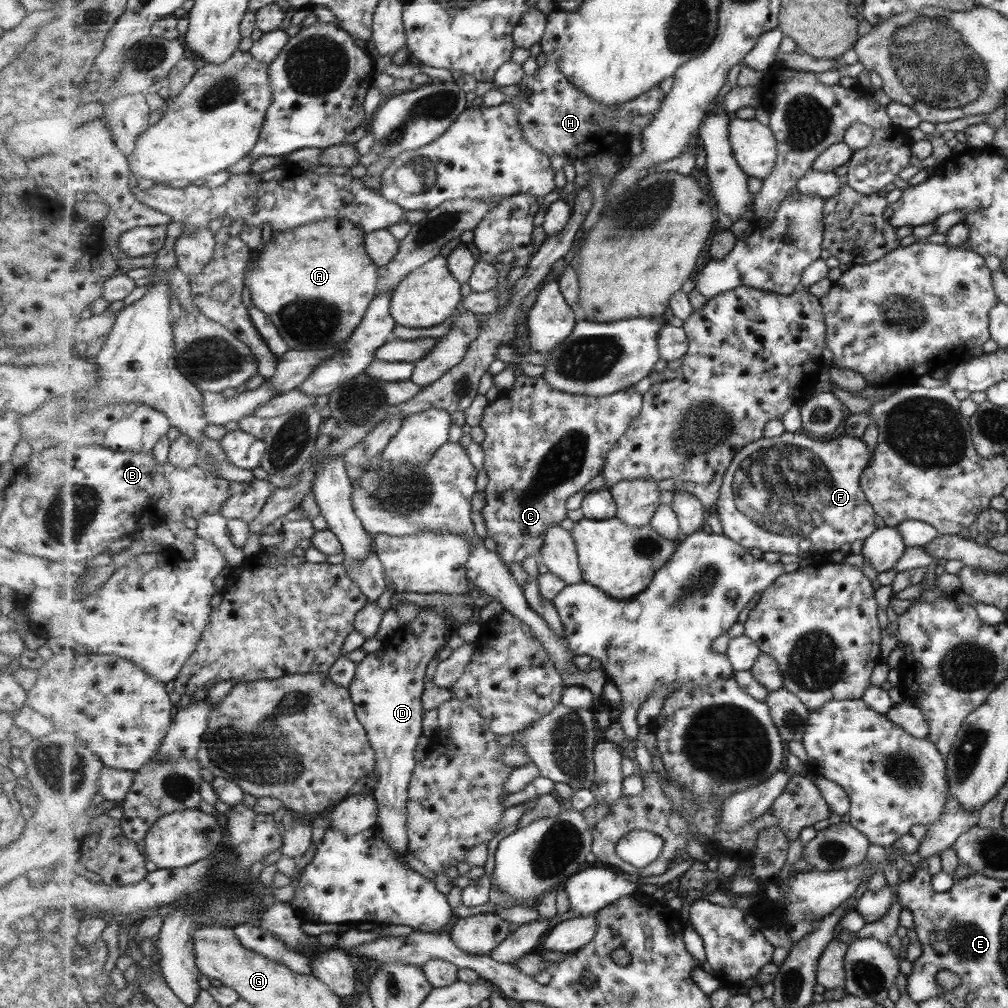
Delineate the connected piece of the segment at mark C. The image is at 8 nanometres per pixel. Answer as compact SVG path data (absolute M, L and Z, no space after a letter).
M525 374L519 375L516 378L515 386L511 390L501 392L499 398L488 402L483 412L483 421L480 423L481 428L485 432L485 439L482 441L481 446L485 454L483 467L488 477L488 483L483 490L487 504L483 507L481 515L485 521L488 537L493 539L497 544L495 552L499 554L499 558L501 558L507 567L515 564L515 562L525 562L529 557L534 557L538 561L540 560L541 549L545 547L545 533L551 529L551 526L557 526L562 520L567 518L567 512L570 512L567 510L569 498L573 494L577 494L579 490L583 490L597 474L602 474L602 471L606 468L608 454L611 452L611 449L618 444L618 440L630 429L631 423L642 413L643 407L644 394L639 392L636 385L600 397L591 396L590 394L571 394L552 387L543 374L534 377Z

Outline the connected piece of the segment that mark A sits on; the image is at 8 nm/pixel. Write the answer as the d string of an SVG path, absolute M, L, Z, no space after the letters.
M326 218L326 220L320 220L319 222L312 222L305 226L299 226L293 230L287 232L280 232L279 234L272 235L271 241L266 245L260 243L255 249L253 249L252 264L248 266L249 270L246 273L246 285L248 286L251 294L251 300L255 303L267 317L275 323L275 326L279 329L279 332L283 335L283 338L287 341L287 344L291 349L297 350L323 350L336 347L340 342L345 342L358 328L359 323L363 322L363 318L369 309L371 301L376 296L376 290L378 289L378 264L375 264L366 249L366 233L364 230L358 228L358 226L347 220L346 218Z

